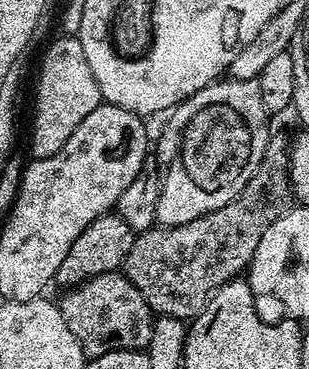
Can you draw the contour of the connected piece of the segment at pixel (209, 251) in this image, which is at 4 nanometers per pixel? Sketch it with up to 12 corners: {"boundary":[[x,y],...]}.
{"boundary":[[274,133],[231,204],[140,231],[123,272],[154,315],[192,320],[246,273],[290,206]]}

